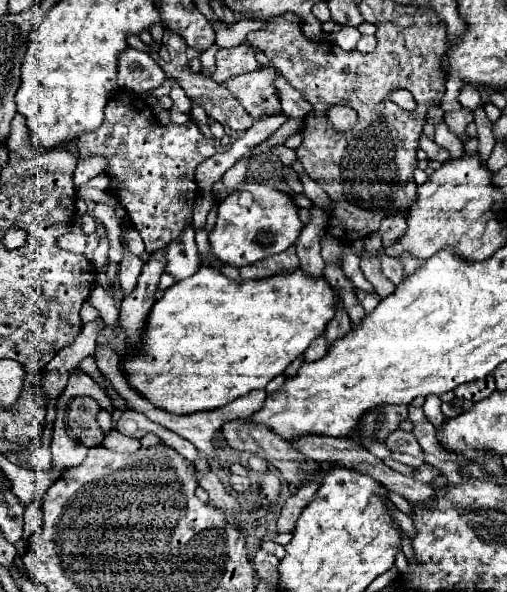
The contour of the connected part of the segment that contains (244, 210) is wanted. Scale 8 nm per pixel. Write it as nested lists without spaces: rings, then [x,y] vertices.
[[[244,182],[242,186],[238,186],[238,190],[228,194],[228,198],[218,204],[218,220],[214,230],[210,232],[212,256],[202,258],[202,264],[208,266],[212,264],[212,260],[220,260],[232,266],[254,264],[288,250],[298,240],[302,228],[304,224],[300,220],[298,206],[294,204],[290,194],[276,190],[270,184]]]

